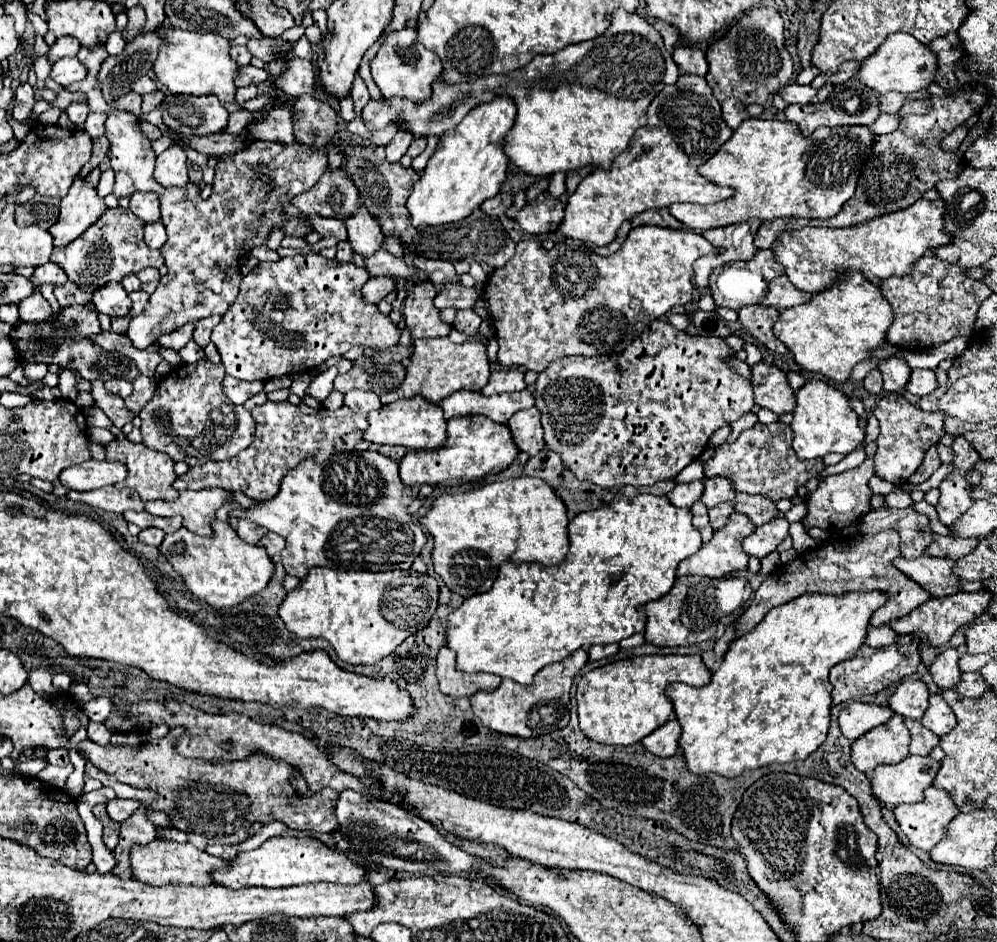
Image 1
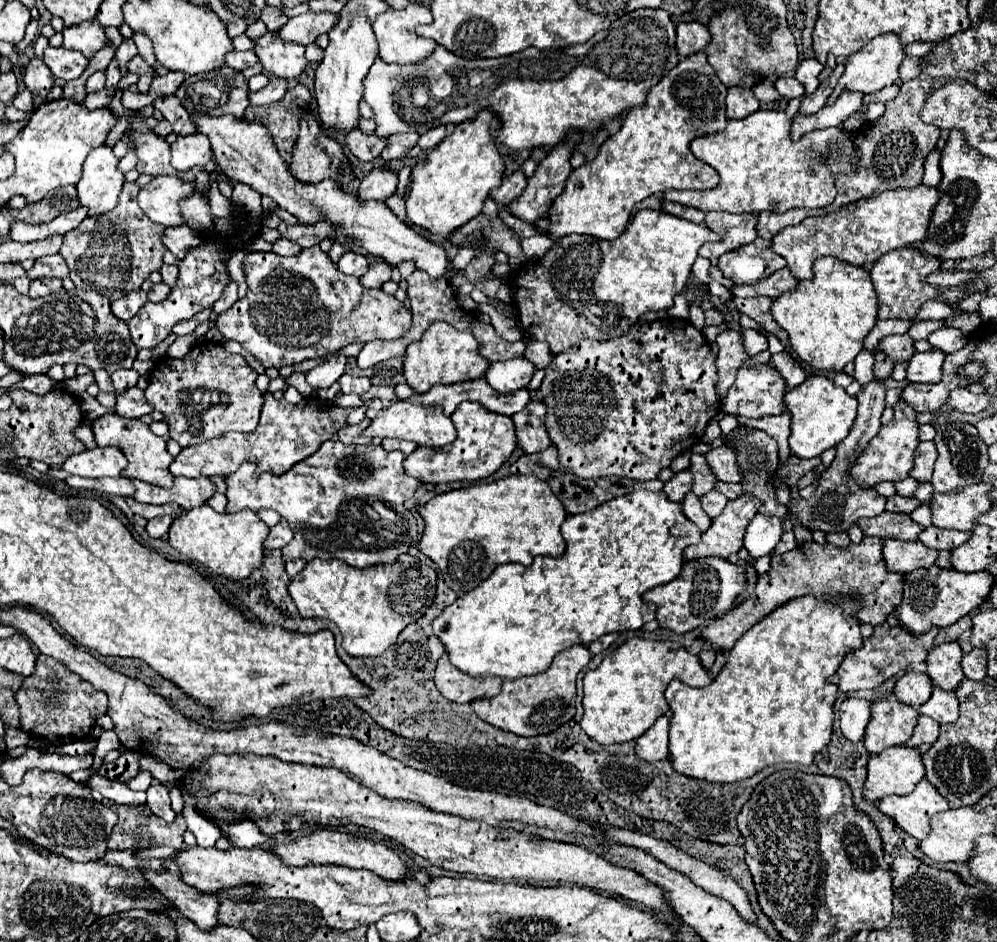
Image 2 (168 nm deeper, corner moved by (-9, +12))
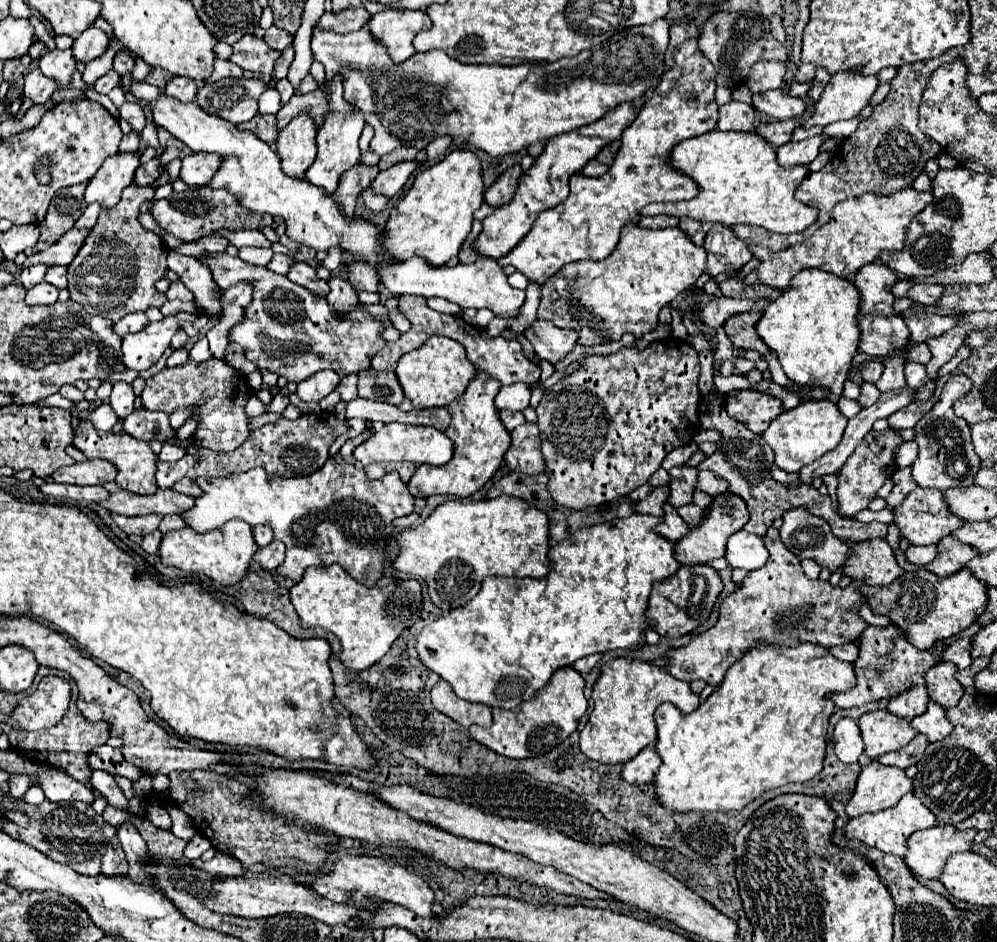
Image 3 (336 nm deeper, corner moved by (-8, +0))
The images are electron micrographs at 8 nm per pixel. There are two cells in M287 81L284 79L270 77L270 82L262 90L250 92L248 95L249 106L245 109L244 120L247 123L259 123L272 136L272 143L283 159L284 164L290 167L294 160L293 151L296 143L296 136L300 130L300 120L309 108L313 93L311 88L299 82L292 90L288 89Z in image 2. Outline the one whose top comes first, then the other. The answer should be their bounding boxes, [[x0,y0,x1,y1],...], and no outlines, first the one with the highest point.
[[248,77,288,106],[244,82,311,167]]

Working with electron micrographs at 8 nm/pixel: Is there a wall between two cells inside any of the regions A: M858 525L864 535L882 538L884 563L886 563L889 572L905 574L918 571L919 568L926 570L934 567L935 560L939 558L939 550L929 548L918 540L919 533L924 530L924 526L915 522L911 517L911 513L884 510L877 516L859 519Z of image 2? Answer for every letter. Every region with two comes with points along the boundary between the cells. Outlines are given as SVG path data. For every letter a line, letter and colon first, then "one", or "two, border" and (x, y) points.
A: two, border (882, 539), (885, 537), (895, 537), (907, 541), (917, 539)

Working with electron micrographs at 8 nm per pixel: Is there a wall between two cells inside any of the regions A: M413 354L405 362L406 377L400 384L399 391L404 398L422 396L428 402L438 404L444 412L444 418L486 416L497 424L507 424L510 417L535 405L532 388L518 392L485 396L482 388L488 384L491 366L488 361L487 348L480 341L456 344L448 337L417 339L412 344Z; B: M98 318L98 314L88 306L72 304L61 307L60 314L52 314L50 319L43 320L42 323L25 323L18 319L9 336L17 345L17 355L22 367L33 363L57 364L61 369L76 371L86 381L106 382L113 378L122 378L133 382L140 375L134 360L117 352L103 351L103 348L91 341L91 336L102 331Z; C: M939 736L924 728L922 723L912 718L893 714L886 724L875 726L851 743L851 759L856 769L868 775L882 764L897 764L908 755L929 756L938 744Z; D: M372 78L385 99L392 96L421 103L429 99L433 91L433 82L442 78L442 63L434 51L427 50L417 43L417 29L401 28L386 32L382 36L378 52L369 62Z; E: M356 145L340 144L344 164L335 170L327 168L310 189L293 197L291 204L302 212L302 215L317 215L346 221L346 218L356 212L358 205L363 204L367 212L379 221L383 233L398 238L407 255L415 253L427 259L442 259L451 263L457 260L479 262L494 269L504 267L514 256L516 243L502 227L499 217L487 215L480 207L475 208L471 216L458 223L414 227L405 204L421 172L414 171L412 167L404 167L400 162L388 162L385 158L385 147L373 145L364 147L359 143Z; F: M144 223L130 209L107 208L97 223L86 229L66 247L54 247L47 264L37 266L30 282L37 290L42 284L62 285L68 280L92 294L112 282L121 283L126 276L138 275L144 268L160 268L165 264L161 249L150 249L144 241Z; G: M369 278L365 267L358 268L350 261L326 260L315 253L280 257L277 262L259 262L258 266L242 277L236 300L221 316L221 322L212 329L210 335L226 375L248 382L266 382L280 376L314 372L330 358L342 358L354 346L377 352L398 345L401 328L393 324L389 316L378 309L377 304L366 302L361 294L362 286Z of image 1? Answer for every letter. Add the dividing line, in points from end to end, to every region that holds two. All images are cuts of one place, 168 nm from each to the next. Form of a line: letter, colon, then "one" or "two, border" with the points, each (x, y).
A: two, border (480, 392), (472, 389), (458, 389), (436, 403)
B: one
C: two, border (905, 719), (903, 724), (909, 732), (907, 748), (909, 754)
D: one
E: two, border (344, 164), (347, 174), (357, 188), (358, 198), (361, 203)
F: two, border (49, 261), (53, 261), (68, 279)
G: one

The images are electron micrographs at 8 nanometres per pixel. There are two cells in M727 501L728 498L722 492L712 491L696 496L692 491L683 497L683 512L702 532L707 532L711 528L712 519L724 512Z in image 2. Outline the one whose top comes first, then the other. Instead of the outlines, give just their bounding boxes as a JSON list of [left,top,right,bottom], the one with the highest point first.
[[682,491,712,532],[700,491,728,519]]

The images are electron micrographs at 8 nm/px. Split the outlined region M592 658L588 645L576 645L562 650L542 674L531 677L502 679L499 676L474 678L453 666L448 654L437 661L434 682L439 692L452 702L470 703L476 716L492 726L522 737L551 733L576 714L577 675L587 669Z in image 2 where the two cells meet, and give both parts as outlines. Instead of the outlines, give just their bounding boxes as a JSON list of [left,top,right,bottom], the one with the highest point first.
[[470,645,592,737],[434,653,503,704]]

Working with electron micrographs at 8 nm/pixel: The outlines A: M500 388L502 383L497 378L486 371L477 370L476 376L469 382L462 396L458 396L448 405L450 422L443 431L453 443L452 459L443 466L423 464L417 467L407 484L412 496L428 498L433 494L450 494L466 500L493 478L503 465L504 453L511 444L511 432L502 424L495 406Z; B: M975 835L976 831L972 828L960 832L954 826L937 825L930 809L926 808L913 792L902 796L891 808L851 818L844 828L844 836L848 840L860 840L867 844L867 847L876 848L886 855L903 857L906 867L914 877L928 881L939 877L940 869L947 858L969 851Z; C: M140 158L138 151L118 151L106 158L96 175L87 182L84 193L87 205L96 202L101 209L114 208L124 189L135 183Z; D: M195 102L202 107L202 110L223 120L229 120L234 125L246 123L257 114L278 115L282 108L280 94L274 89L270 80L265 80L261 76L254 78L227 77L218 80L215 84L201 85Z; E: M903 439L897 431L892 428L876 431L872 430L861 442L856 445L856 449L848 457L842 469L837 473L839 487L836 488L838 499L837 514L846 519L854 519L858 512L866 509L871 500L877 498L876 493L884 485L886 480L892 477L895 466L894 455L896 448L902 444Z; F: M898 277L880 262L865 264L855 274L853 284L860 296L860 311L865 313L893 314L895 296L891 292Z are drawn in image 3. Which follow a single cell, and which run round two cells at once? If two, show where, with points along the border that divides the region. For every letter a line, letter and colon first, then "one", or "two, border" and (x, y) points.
A: one
B: two, border (936, 825), (914, 831), (905, 842), (906, 851), (902, 856)
C: one
D: two, border (272, 86), (257, 100), (259, 113)
E: one
F: one

